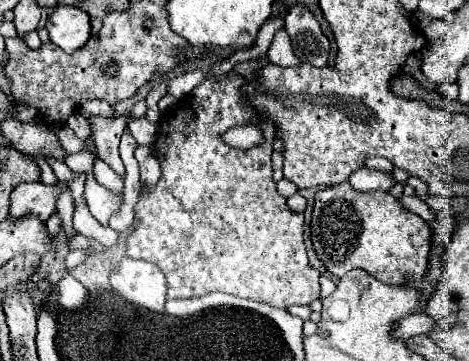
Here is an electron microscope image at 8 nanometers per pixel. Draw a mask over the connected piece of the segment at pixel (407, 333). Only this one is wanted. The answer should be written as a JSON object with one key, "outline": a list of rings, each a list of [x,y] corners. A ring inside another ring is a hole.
{"outline":[[[425,311],[421,313],[411,313],[411,317],[405,317],[399,321],[397,327],[397,335],[403,339],[409,339],[413,335],[421,335],[421,333],[429,333],[435,327],[435,319],[429,317]]]}

